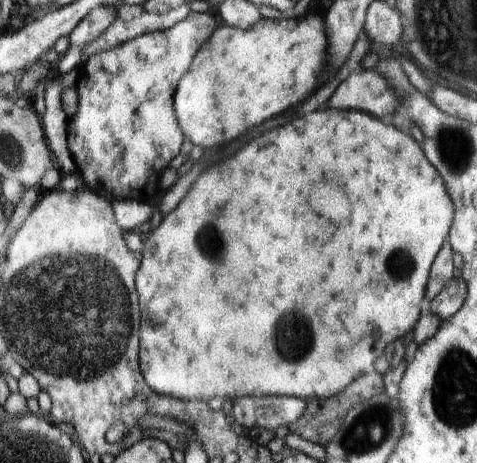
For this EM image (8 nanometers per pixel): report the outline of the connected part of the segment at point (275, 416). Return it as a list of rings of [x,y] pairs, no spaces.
[[[243,396],[233,401],[233,417],[244,430],[260,426],[268,430],[276,431],[279,426],[289,426],[296,422],[305,411],[305,399],[288,396]]]

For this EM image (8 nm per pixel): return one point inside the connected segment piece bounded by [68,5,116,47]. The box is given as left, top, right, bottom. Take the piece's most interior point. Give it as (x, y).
(96, 21)

